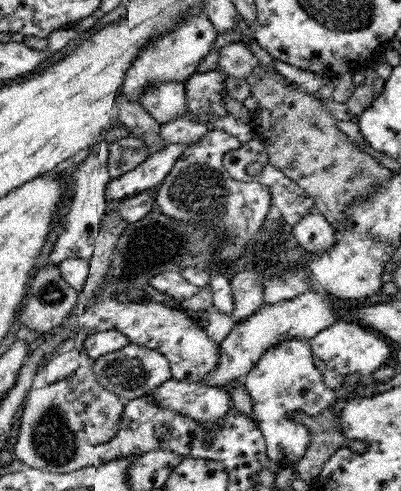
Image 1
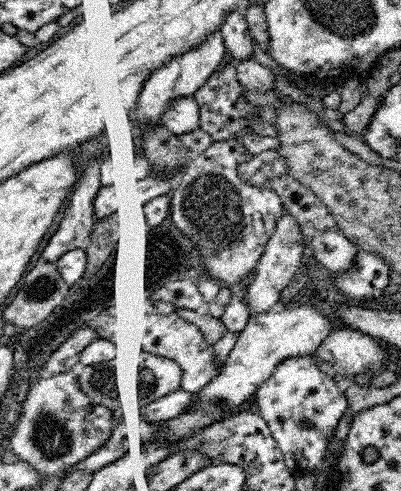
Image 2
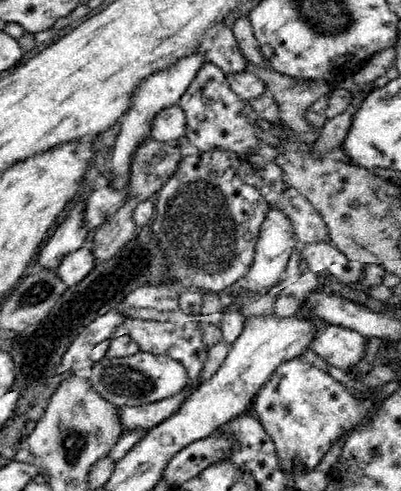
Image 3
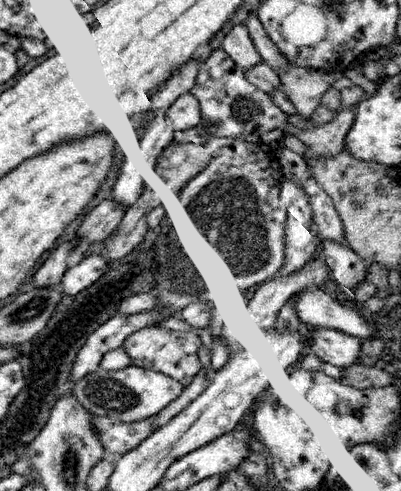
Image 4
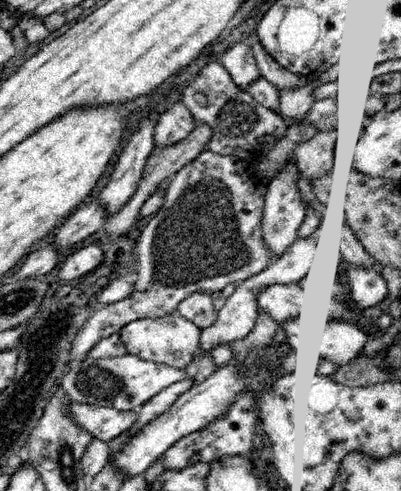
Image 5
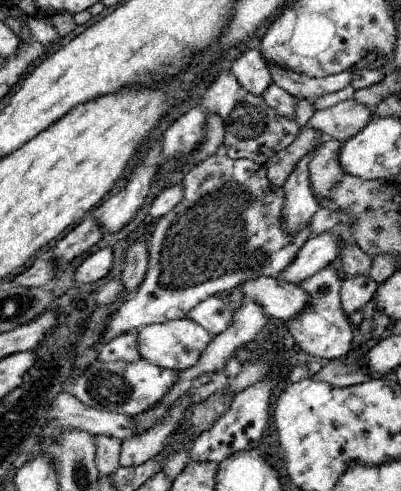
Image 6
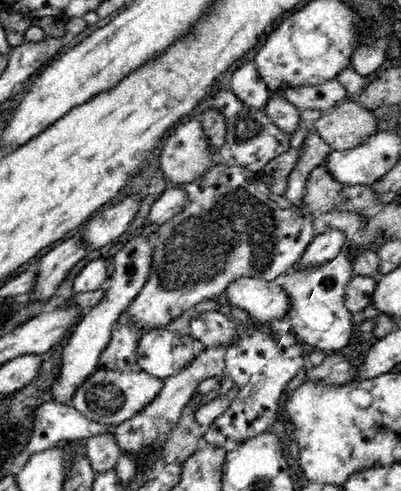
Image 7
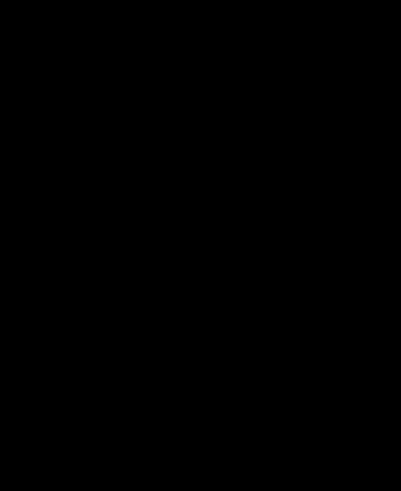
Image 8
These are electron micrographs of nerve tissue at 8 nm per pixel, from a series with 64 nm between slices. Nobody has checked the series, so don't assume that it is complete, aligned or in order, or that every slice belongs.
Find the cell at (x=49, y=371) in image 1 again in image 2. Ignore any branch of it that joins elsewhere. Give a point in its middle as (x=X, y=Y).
(x=68, y=354)

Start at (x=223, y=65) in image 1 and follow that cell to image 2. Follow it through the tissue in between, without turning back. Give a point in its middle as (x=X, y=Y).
(x=250, y=75)

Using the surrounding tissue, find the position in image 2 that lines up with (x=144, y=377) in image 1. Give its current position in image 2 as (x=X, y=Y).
(x=152, y=386)

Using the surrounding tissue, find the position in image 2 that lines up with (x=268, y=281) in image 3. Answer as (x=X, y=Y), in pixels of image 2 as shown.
(x=283, y=278)

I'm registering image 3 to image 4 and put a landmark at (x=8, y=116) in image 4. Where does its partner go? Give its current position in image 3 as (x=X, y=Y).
(x=8, y=105)

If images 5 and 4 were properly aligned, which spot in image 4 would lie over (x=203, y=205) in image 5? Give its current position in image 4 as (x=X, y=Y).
(x=230, y=204)

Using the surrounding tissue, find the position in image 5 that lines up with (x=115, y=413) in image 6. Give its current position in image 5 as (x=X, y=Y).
(x=103, y=411)

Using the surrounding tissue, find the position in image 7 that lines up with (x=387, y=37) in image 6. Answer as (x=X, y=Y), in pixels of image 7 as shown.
(x=382, y=44)

